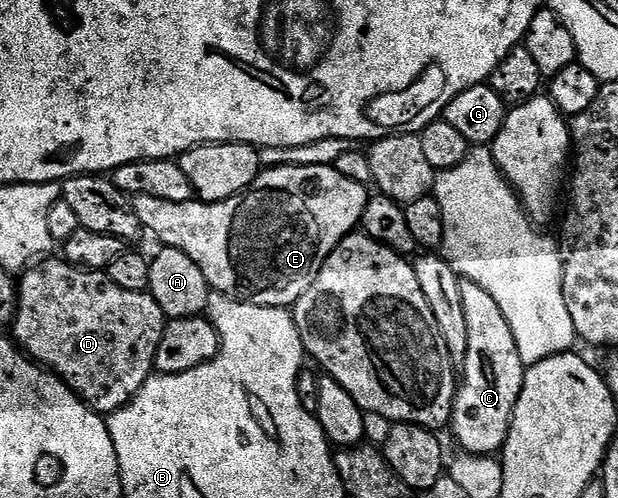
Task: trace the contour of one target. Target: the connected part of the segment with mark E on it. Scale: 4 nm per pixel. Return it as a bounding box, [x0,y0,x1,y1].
[132,165,370,309]

